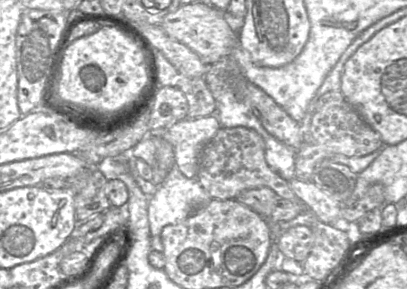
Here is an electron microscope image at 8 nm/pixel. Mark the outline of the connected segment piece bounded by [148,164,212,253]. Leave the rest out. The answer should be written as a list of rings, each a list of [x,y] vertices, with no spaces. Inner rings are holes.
[[[176,164],[158,186],[157,192],[149,197],[148,220],[151,233],[151,248],[155,251],[164,251],[161,232],[167,225],[176,225],[183,222],[192,213],[204,208],[212,200],[210,194],[202,187],[196,178],[187,178]]]

